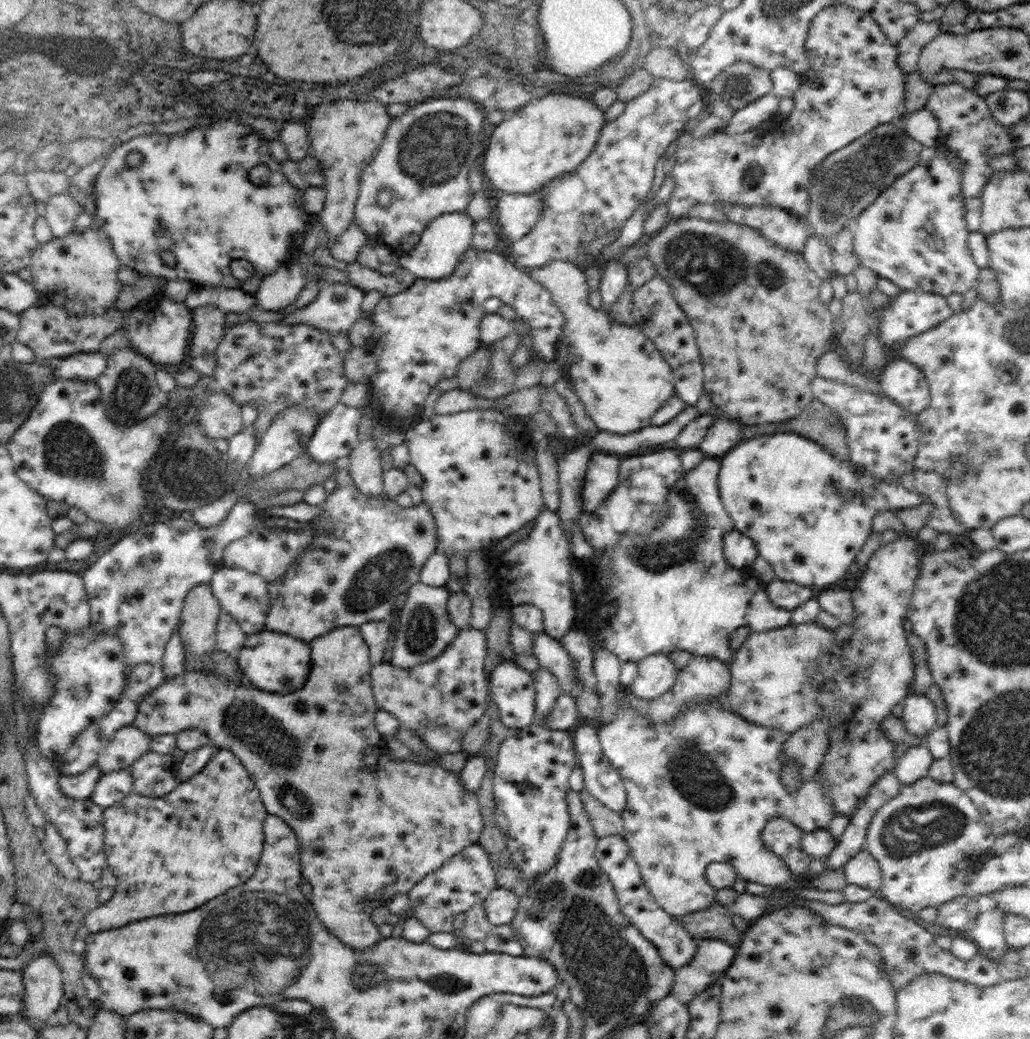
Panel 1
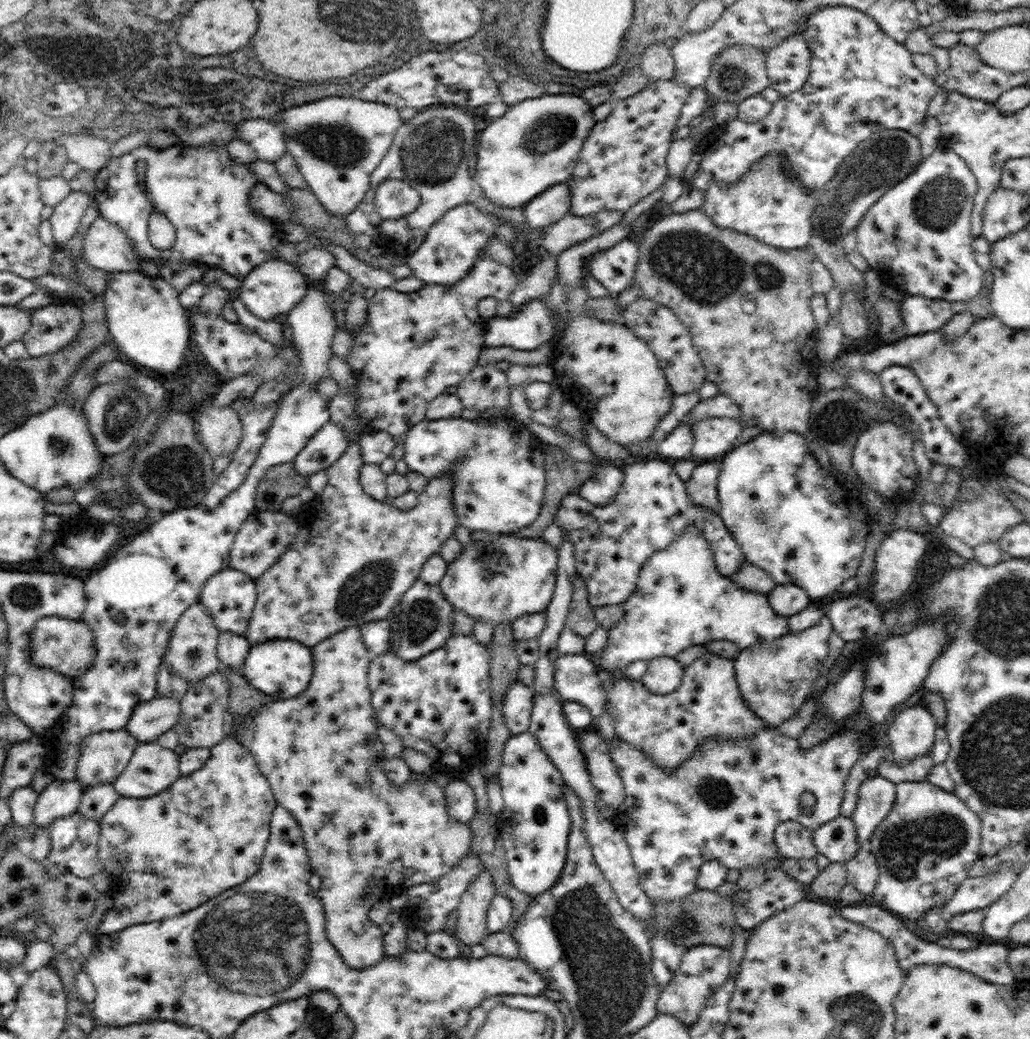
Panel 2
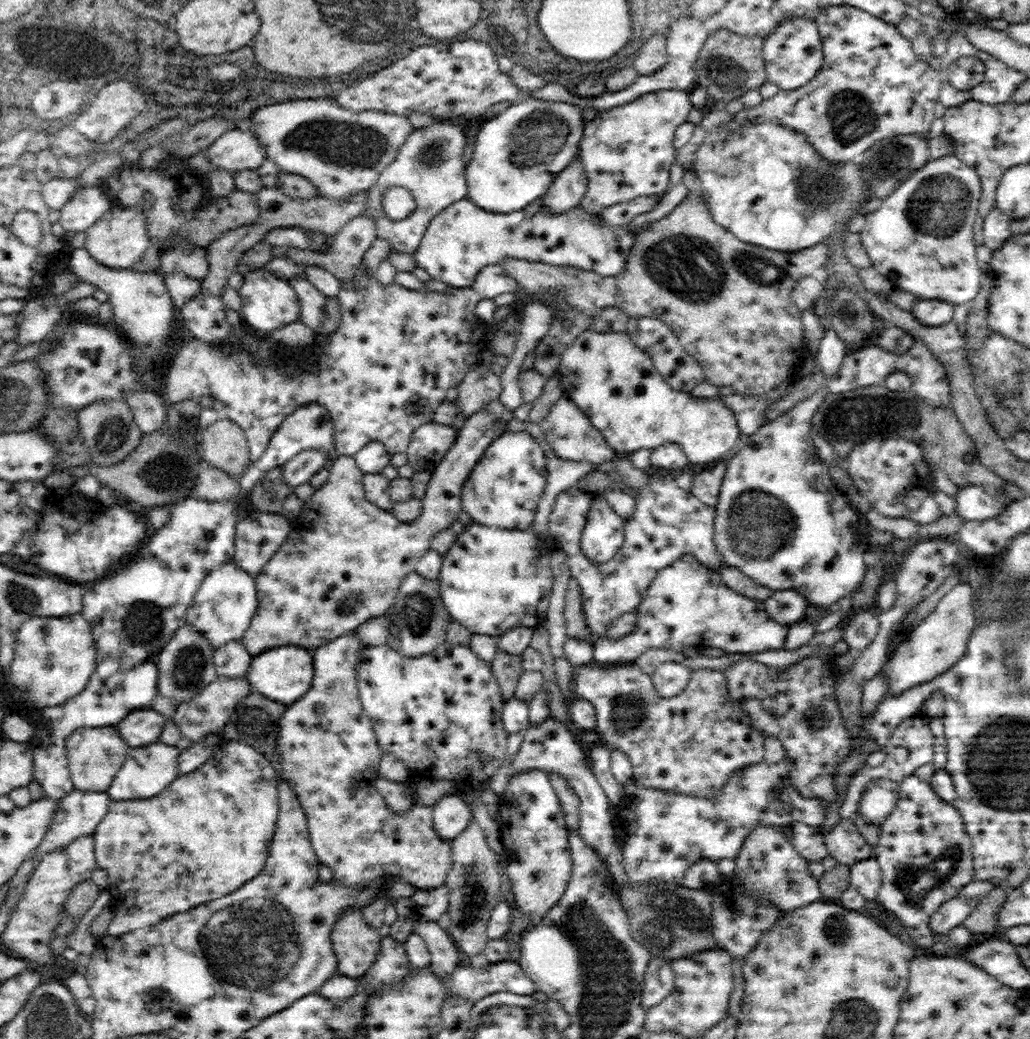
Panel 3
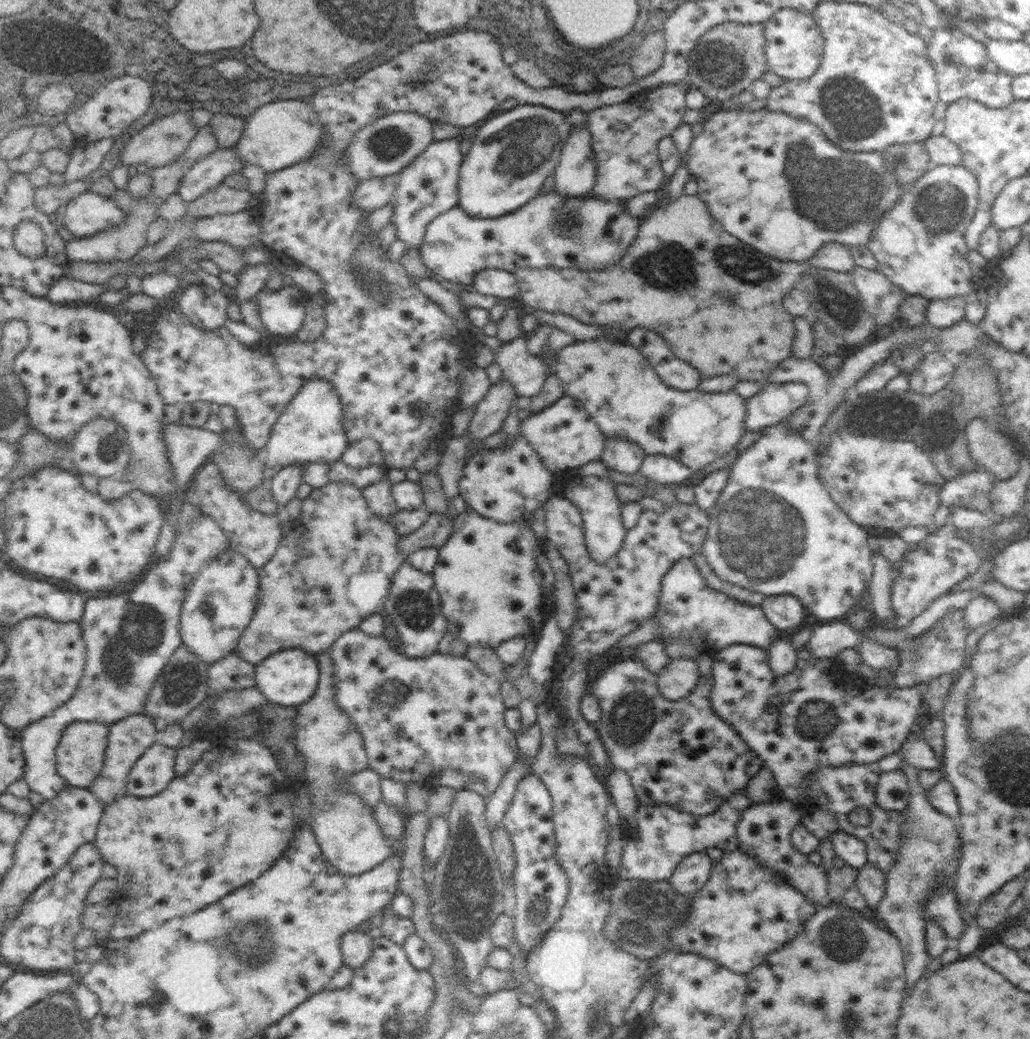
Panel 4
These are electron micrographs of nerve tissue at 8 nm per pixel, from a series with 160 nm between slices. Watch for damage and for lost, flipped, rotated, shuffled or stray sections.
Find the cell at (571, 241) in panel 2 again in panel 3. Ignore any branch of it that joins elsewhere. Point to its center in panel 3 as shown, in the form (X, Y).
(620, 214)

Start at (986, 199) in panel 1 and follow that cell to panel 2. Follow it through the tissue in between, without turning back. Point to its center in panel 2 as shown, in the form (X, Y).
(1007, 212)

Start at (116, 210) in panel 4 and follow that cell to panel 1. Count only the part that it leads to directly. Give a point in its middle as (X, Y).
(62, 210)

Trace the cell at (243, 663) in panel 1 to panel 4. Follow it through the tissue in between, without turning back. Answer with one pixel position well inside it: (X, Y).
(289, 678)

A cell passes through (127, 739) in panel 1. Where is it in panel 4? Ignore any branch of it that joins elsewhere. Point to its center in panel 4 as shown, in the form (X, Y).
(80, 756)

